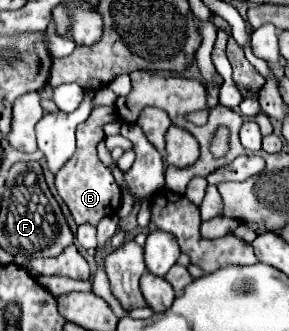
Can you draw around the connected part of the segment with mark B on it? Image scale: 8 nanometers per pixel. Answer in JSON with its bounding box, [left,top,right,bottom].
[54,106,122,226]

